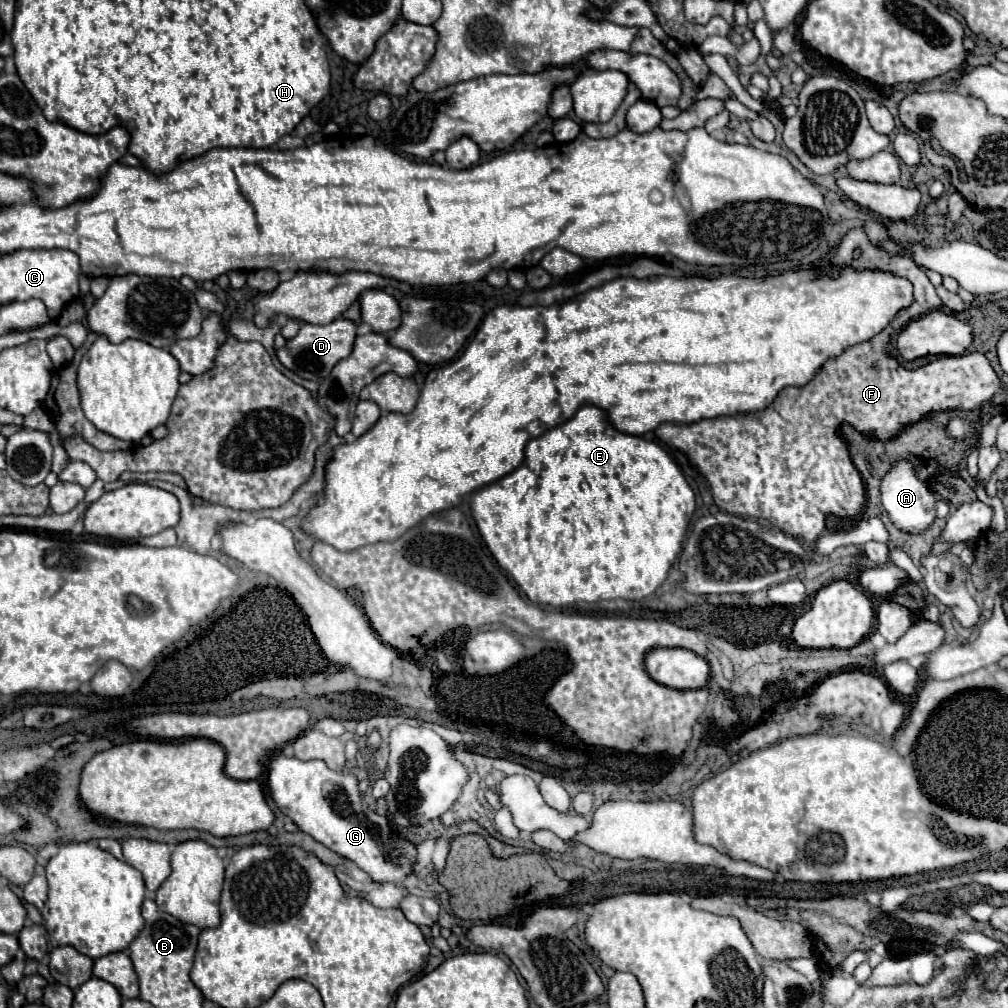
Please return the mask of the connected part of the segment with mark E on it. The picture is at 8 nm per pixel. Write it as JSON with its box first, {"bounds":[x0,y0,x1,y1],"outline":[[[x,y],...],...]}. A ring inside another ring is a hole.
{"bounds":[470,405,696,607],"outline":[[[586,405],[586,407],[578,409],[578,413],[572,419],[568,419],[566,423],[542,433],[540,437],[530,439],[530,443],[524,449],[524,463],[516,471],[512,471],[510,475],[500,479],[498,483],[486,485],[480,491],[476,491],[472,495],[470,507],[472,507],[472,515],[476,519],[478,531],[484,537],[494,559],[498,561],[498,565],[504,571],[508,571],[514,577],[514,581],[528,595],[528,599],[532,603],[540,603],[540,605],[564,607],[564,605],[582,603],[582,601],[584,603],[610,601],[610,599],[636,601],[636,599],[642,599],[642,597],[654,593],[662,585],[662,581],[668,577],[672,563],[676,561],[676,557],[682,551],[682,541],[684,541],[688,523],[694,515],[696,501],[694,501],[694,491],[690,489],[682,471],[678,469],[678,465],[674,463],[674,459],[664,446],[657,441],[650,441],[644,437],[626,435],[626,433],[616,431],[610,425],[610,421],[606,419],[606,413],[602,409]]]}

